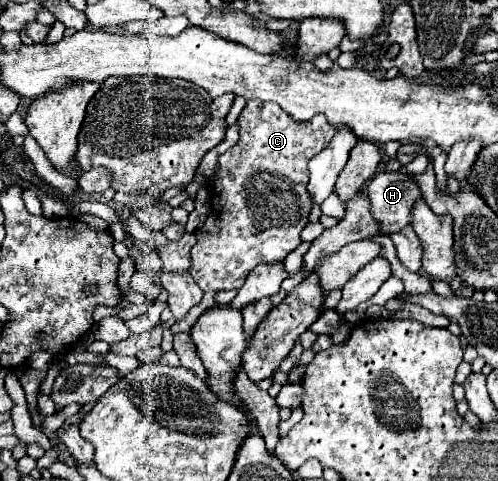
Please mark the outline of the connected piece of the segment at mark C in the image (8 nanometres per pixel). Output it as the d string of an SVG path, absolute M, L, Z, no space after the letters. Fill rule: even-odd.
M247 100L245 108L239 114L239 142L217 158L215 180L209 180L211 188L211 212L203 226L195 230L197 244L191 248L191 276L203 292L221 292L221 290L239 290L247 274L259 262L285 260L293 248L301 244L301 230L307 226L313 200L307 192L307 164L309 160L327 148L331 136L335 134L333 126L315 116L303 124L291 120L277 104L263 104L261 100ZM259 106L271 106L261 112Z

